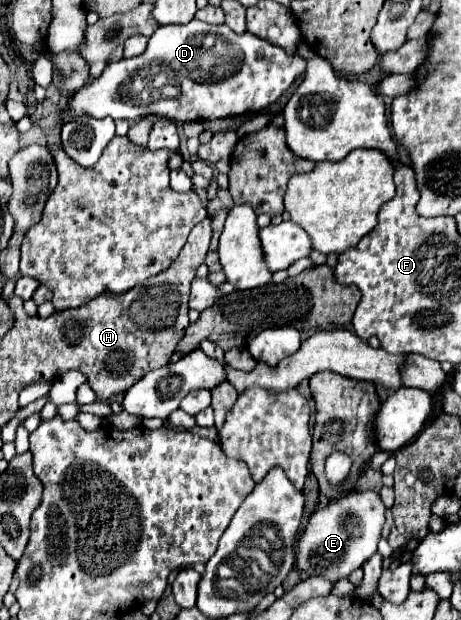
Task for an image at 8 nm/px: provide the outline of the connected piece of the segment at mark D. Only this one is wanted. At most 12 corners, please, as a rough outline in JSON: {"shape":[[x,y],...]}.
{"shape":[[194,18],[72,92],[74,114],[260,112],[304,58]]}

